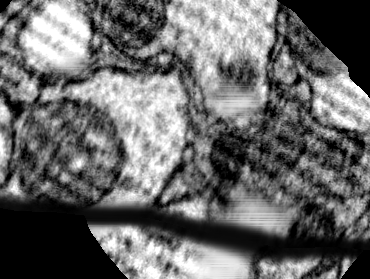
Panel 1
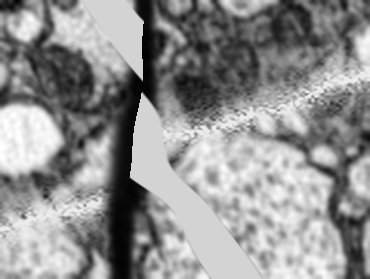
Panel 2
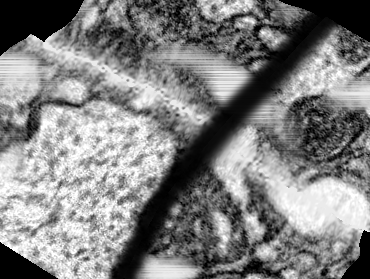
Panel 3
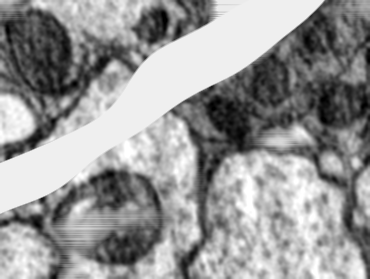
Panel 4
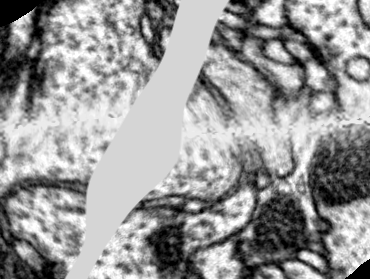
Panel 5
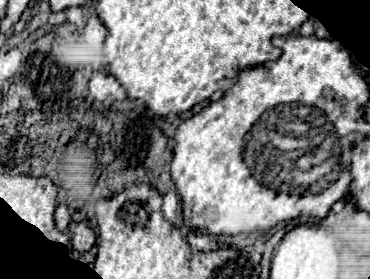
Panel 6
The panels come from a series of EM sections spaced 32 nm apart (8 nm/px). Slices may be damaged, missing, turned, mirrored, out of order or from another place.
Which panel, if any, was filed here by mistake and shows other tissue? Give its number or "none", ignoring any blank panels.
5

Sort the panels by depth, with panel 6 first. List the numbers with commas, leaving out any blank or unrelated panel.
6, 4, 3, 2, 1

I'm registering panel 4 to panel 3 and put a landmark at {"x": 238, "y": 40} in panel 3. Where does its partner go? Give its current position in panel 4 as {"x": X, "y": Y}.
{"x": 205, "y": 1}

